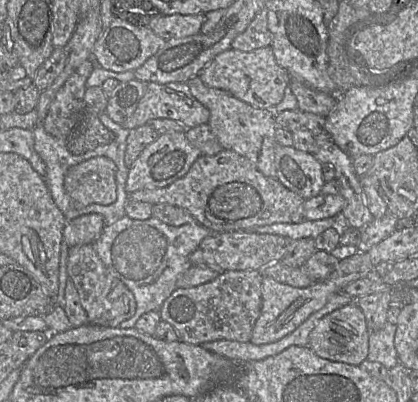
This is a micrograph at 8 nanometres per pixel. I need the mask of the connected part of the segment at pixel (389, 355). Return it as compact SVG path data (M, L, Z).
M386 322L382 329L369 333L369 361L379 362L387 369L399 363L394 345L396 330L397 324Z

